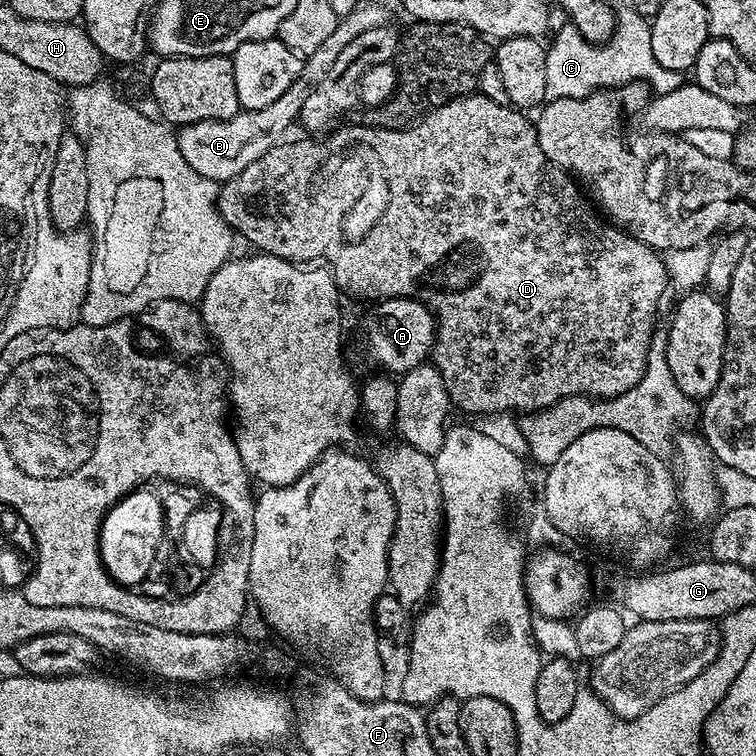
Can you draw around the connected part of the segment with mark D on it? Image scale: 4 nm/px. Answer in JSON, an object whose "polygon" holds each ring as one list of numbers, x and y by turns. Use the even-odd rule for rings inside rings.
{"polygon":[[473,94,459,96,442,106,431,108,407,128,365,128,362,124,352,122,349,123,348,130,342,126,337,131,330,132,325,145,320,138,304,138,308,140,296,140,293,144,281,142,266,150,266,154,262,154,258,162,250,162,250,166,246,166,242,174,223,181,220,184,220,196,216,200,216,205,219,206,224,221,232,227,233,233,237,237,245,236,250,243,257,244,260,247,257,249,261,253,297,262,308,262,311,261,308,260,311,256,321,256,325,260,321,261,330,266,332,277,336,279,336,287,345,297,357,296,360,300,379,302,391,300,394,296,405,296,411,300,422,301,436,317,436,345,432,348,431,363,441,372,451,403,464,412,473,412,473,417,531,414,554,406,562,398,571,396,590,396,608,400,611,396,626,394,626,390,638,386,644,367,648,364,652,333,657,327,656,311,660,308,660,299,664,296,664,287,670,283,670,277,664,268,661,253,638,242,638,238,628,235,621,228,605,222,601,213,590,203,589,197,584,197,580,193,581,185,563,168,550,162,546,154,542,154,542,146,538,146,535,123,524,116,527,115,523,111,506,104,490,102,490,98],[308,172,308,188,312,188,312,202,310,208,302,206,302,210,310,212,294,216,298,220,298,232,292,232,292,214,286,214,286,206,282,206,284,202,278,196,284,196,288,188,292,188,292,192,296,192,296,188,304,188,304,176,308,176],[372,188,392,188,393,200,384,220,376,220,376,224,370,228,372,220,376,218,376,212,372,212,372,198,376,198,372,196]]}

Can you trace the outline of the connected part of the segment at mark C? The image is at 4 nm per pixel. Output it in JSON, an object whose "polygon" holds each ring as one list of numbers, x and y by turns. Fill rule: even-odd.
{"polygon":[[629,6,623,8,616,12,612,37,603,44,592,43,570,22,565,23,565,28,553,38,552,44,547,45,545,101,558,98,577,100,600,88,617,88,631,84,633,80,644,81,656,94,672,91,681,85,681,73,658,66,658,58,654,58,654,49,650,46,650,20]]}

